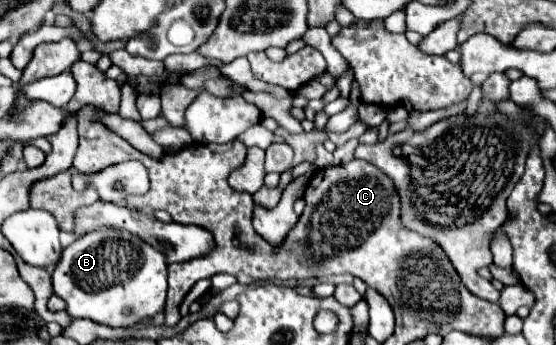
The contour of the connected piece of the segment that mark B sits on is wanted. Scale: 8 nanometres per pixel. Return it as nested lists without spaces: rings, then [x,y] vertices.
[[[96,229],[94,233],[86,233],[86,237],[78,237],[62,251],[62,259],[52,273],[54,293],[66,301],[66,311],[70,317],[86,317],[96,323],[124,327],[140,323],[144,317],[154,317],[164,311],[166,291],[168,291],[168,263],[164,253],[158,253],[152,245],[126,233],[124,229]]]

